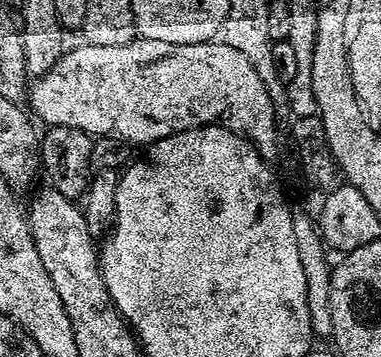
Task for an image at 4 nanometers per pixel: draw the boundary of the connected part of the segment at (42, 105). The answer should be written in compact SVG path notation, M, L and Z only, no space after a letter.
M138 36L132 42L124 42L124 46L92 46L83 43L82 48L74 48L63 51L62 57L48 69L37 77L38 81L31 83L28 88L28 108L35 117L39 116L46 126L72 126L76 130L88 133L91 138L99 136L117 136L120 140L125 140L131 146L149 146L155 144L157 140L168 138L177 132L183 132L189 128L204 128L208 124L218 124L221 128L226 128L230 132L237 132L238 135L249 140L254 145L263 160L273 161L273 156L278 152L278 122L274 118L276 109L274 103L268 98L268 90L264 82L260 82L260 74L252 70L252 62L240 54L240 50L228 46L221 39L215 38L204 42L188 42L187 44L173 44L172 42L156 42L156 38Z

